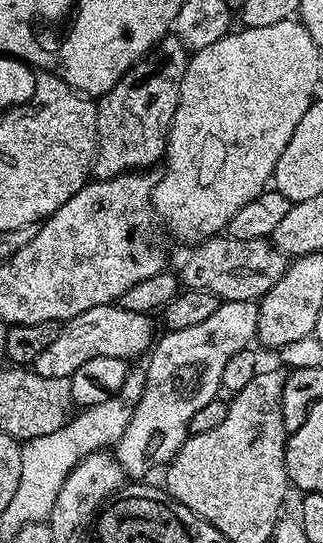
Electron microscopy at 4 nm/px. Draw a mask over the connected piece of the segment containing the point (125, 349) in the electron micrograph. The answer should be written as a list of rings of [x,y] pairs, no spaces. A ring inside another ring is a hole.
[[[118,302],[92,306],[92,310],[84,310],[84,314],[76,314],[76,318],[62,324],[52,346],[48,346],[48,350],[34,360],[32,371],[44,378],[65,380],[92,358],[118,358],[134,362],[137,356],[145,357],[155,343],[156,331],[150,320],[153,319],[147,313],[124,310]]]

